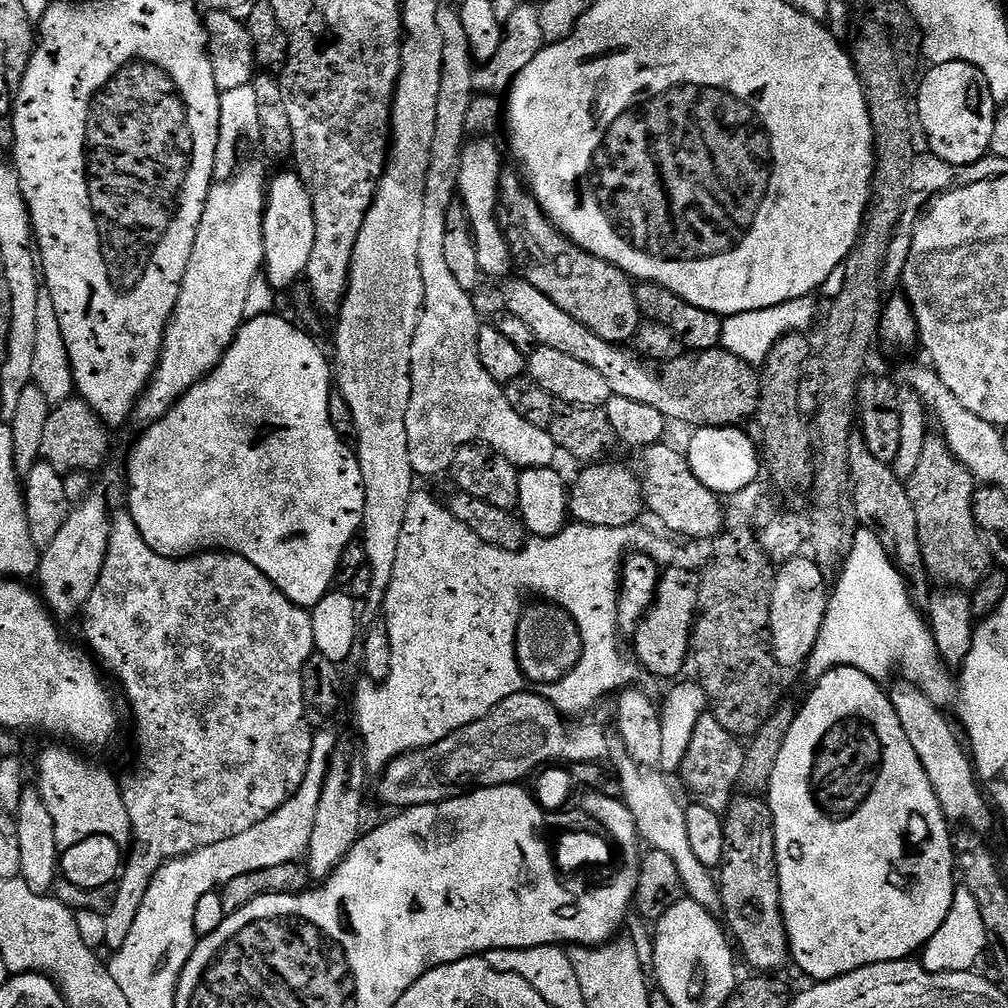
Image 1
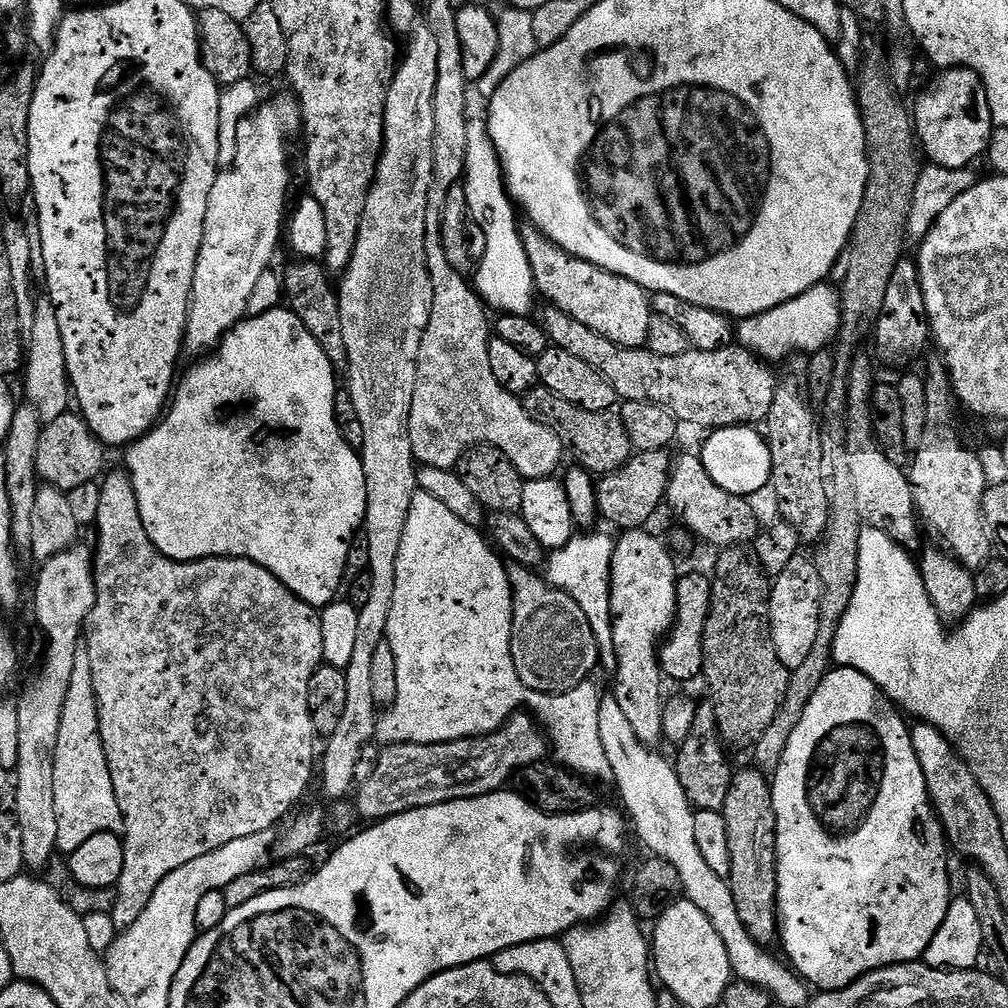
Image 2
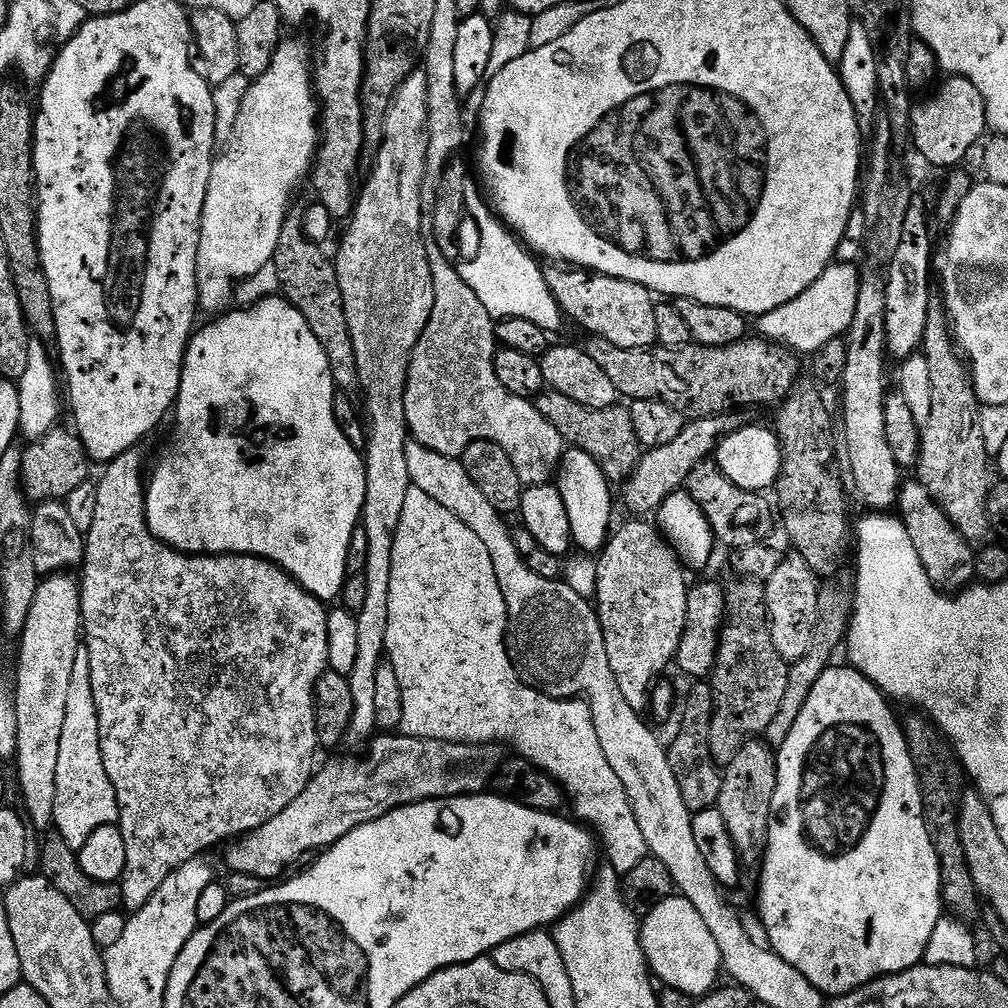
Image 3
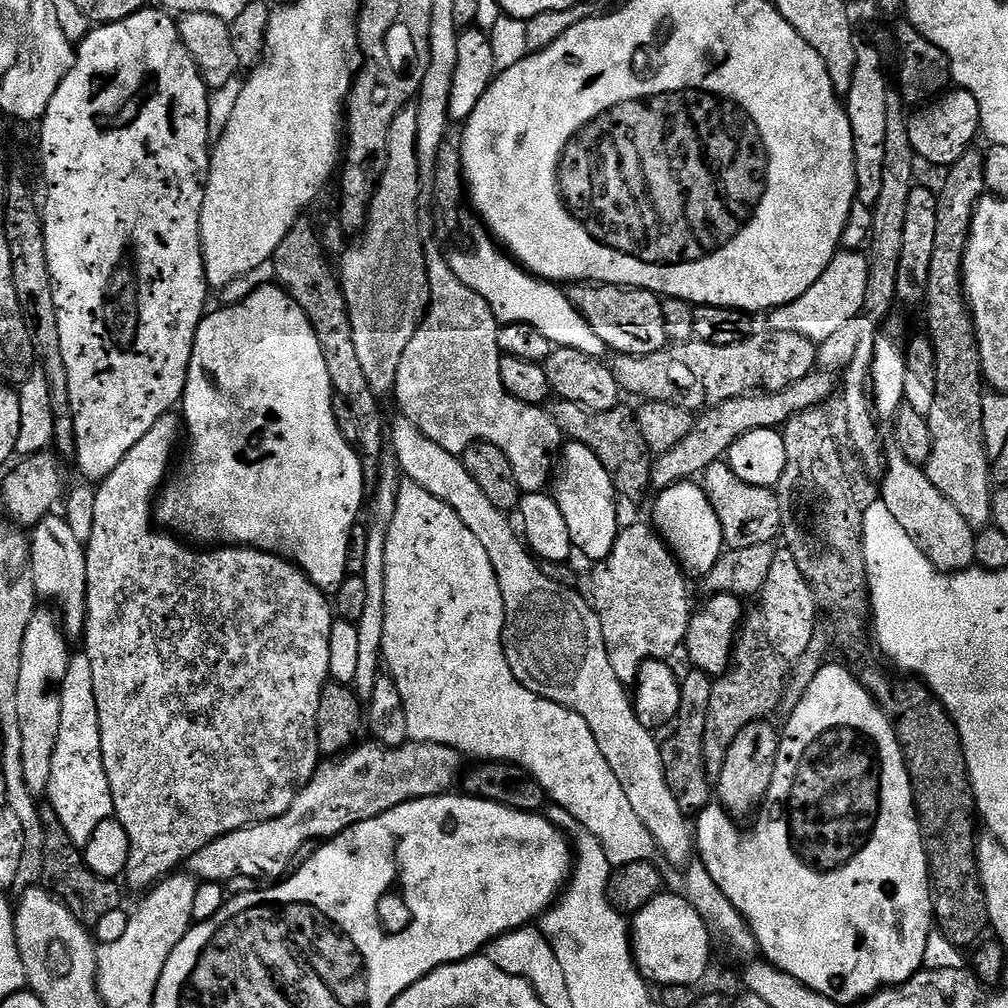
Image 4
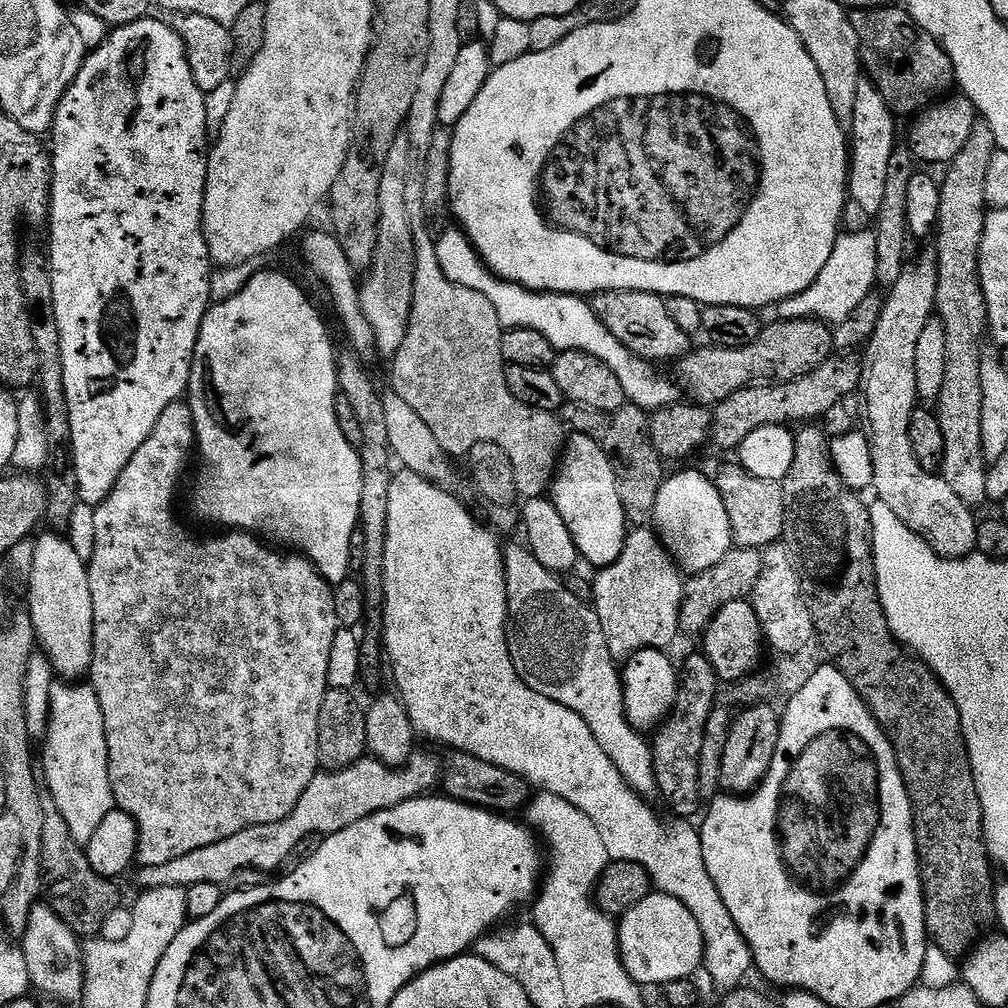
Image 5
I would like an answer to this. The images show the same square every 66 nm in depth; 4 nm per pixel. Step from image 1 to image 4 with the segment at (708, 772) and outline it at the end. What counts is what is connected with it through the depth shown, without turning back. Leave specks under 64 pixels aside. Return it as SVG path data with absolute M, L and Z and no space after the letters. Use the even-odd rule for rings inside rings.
M688 670L688 673L683 673L680 681L682 694L680 709L667 733L668 741L666 739L663 741L660 750L670 794L674 794L678 806L685 814L698 814L714 800L714 788L706 774L702 754L702 738L706 734L706 714L710 710L712 682L713 677L707 676L704 672Z

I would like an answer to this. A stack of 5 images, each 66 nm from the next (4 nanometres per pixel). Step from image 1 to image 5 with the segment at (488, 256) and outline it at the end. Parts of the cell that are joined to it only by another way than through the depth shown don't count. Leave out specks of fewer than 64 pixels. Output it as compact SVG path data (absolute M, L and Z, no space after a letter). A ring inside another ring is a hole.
M463 231L444 232L435 237L438 250L438 262L442 266L442 274L450 278L458 286L466 286L466 290L474 290L478 294L486 294L490 306L494 306L501 325L504 328L529 328L538 330L560 352L585 352L610 366L622 382L622 390L626 390L629 404L645 410L665 408L667 404L677 403L676 388L664 376L655 372L653 365L647 360L633 356L606 326L594 314L591 303L580 294L561 294L558 292L532 292L521 284L512 284L501 280L493 272L489 272L476 249L472 247Z

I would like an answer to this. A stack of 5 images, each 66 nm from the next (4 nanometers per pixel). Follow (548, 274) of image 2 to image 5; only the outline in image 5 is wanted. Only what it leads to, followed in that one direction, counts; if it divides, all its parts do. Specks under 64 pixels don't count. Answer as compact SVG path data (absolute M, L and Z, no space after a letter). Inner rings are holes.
M614 290L613 292L598 292L590 300L594 314L630 350L633 356L642 360L657 362L656 360L676 360L689 351L689 333L682 330L682 326L674 323L670 313L666 311L665 297L654 292L639 292L638 290Z

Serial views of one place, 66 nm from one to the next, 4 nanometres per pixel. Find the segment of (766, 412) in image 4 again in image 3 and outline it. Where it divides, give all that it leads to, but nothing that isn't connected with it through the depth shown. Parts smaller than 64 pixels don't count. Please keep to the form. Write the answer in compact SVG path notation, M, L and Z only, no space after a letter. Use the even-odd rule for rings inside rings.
M733 410L719 416L701 416L685 423L683 430L674 438L674 442L666 442L666 446L649 448L641 455L638 466L629 480L624 481L624 504L637 517L644 518L649 514L659 512L662 502L670 498L670 494L681 491L685 487L689 474L693 472L703 460L709 459L715 453L717 444L732 432L745 427L739 411Z

